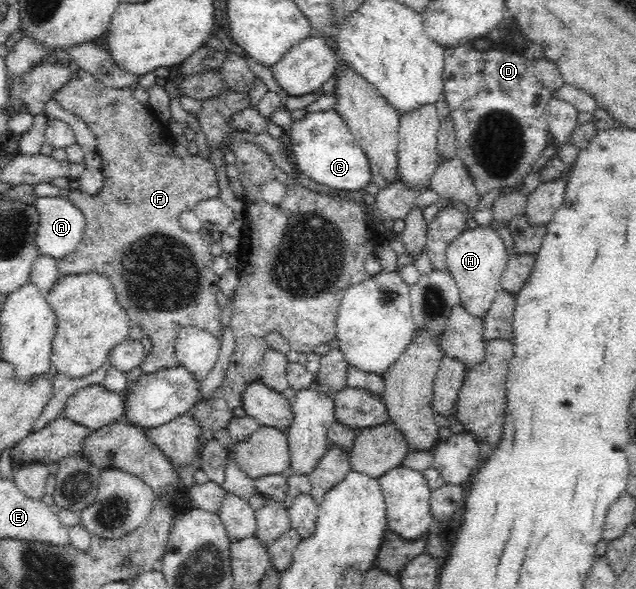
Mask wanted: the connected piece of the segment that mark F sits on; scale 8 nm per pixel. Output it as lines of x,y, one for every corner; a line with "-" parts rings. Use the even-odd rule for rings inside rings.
76,68
74,75
70,81
66,82
60,89
57,89
52,97
58,102
58,104
66,111
78,115
87,125
92,129
92,132
99,138
99,156
102,159
102,174
104,183
100,193
94,195
88,195
79,190
70,192
70,200
74,202
76,208
82,210
82,215
86,216
86,233
84,233
84,239
82,243
78,245
78,248
66,257
62,258
58,263
58,270
61,275
74,275
80,273
100,273
105,275
113,285
113,290
118,296
118,301
122,304
122,307
126,310
128,317
132,324
137,324
145,335
148,335
153,342
151,350
146,354
144,361
139,365
143,375
156,373
161,369
171,368
177,366
178,358
175,354
175,341
177,333
186,326
195,325
201,328
206,328
214,335
222,337
223,326
220,321
220,313
222,313
223,307
218,304
218,297
216,291
218,291
219,275
212,269
214,255
211,253
211,243
213,242
210,234
210,229
205,228
200,233
192,233
180,226
179,215
182,211
187,209
193,209
193,207
204,199
218,198
220,191
218,188
218,177
216,177
216,167
210,161
204,161
199,155
195,157
188,155
183,159
176,158
174,155
173,147
169,142
169,134
162,134
159,131
158,121
152,115
147,105
142,106
133,97
132,90
128,88
112,88
102,84
99,80
94,78
88,71

